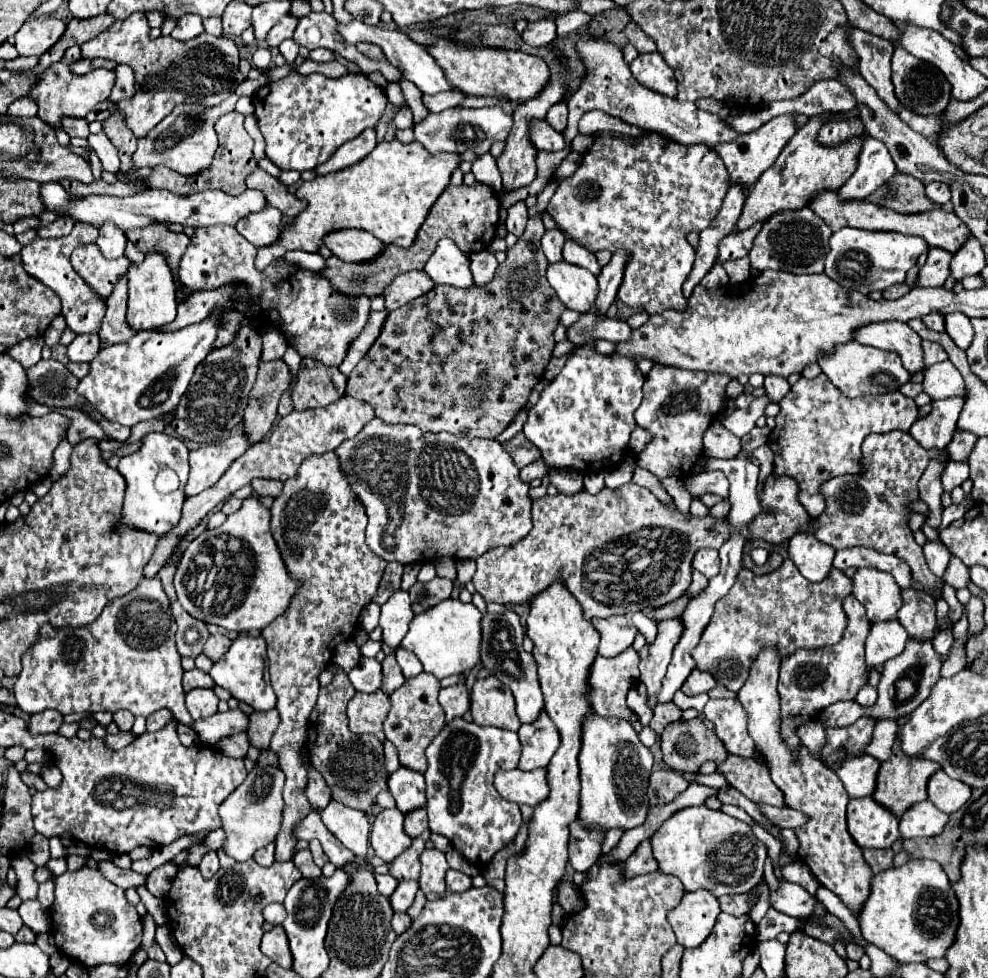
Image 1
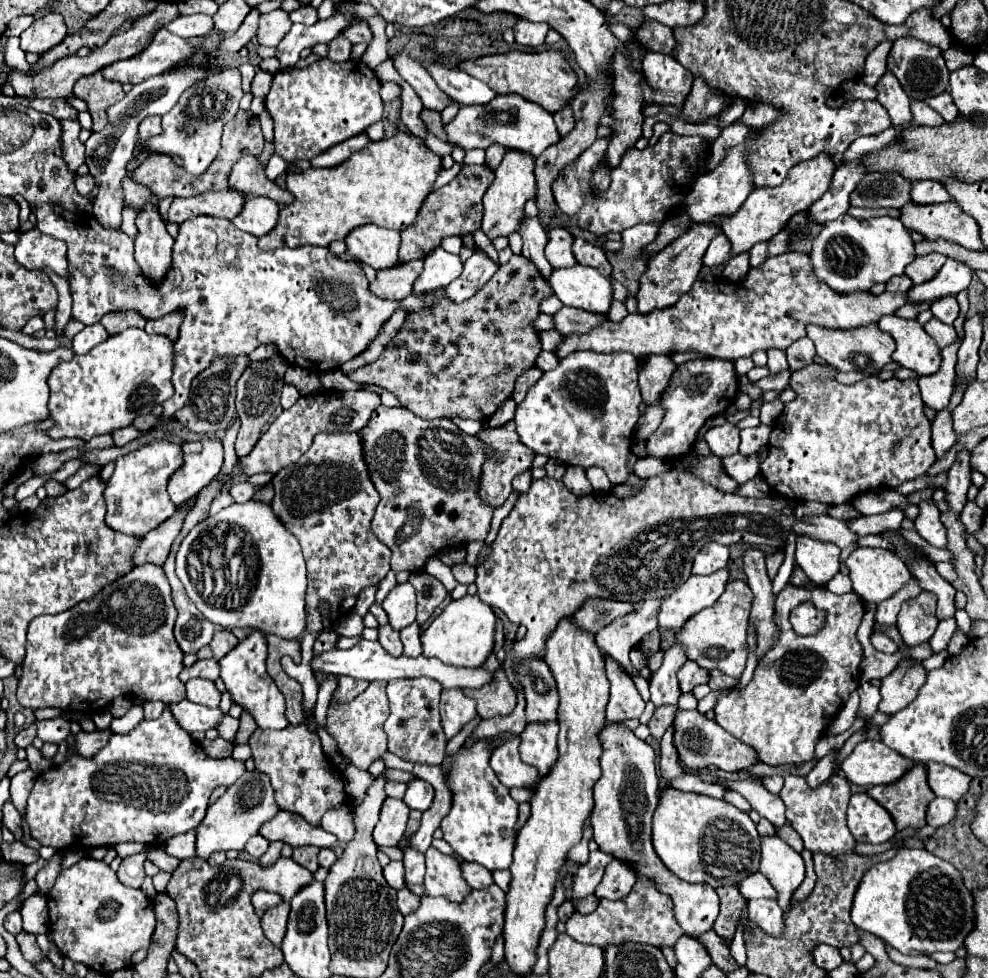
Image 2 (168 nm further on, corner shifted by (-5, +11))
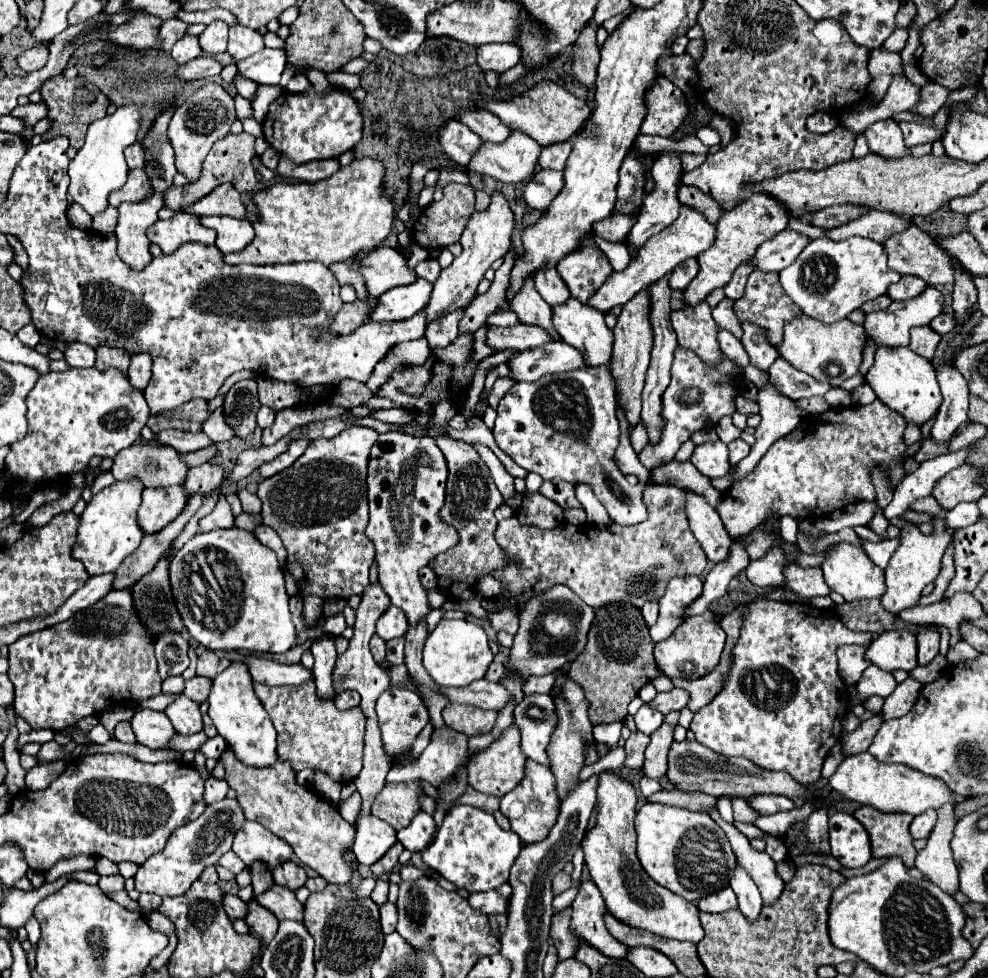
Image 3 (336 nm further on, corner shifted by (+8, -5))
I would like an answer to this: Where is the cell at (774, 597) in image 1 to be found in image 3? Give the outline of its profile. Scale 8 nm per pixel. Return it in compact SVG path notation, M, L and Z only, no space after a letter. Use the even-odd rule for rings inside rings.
M706 612L700 616L688 618L682 626L678 626L674 630L674 634L670 638L666 638L664 642L658 642L654 648L654 658L656 658L658 668L666 676L696 680L700 676L706 676L708 672L712 672L718 666L720 654L724 650L724 642L726 642L724 630L714 622L714 614Z

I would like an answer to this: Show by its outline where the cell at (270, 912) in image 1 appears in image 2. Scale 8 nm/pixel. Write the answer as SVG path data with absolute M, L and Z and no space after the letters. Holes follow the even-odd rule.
M259 890L253 894L253 906L257 910L269 910L269 908L275 908L275 904L281 904L283 898L279 894L273 894L273 892L265 892L265 890Z

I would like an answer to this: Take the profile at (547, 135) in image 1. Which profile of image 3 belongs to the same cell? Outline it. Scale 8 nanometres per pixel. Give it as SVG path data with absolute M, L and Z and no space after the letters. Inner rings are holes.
M512 132L504 144L490 144L476 152L468 170L488 174L500 182L516 184L534 174L540 146L522 132Z

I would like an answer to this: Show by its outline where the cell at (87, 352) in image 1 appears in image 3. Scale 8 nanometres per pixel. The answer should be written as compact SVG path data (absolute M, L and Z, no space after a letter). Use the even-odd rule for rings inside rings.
M74 342L64 350L66 362L72 368L92 368L94 360L96 360L96 352L92 346L86 346L82 342Z

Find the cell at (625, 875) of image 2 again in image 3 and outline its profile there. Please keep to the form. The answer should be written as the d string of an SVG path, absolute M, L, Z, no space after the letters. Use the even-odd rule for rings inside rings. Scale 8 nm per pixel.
M592 880L582 882L580 892L572 902L570 932L576 934L580 940L586 940L586 944L590 944L608 958L624 958L628 946L620 944L614 936L608 934L602 922L602 912L606 912L606 904L596 884Z

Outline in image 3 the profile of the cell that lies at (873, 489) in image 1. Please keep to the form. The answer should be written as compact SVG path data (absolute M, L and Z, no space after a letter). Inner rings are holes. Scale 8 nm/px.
M922 628L918 634L918 666L926 666L938 654L940 634L932 632L930 628Z

